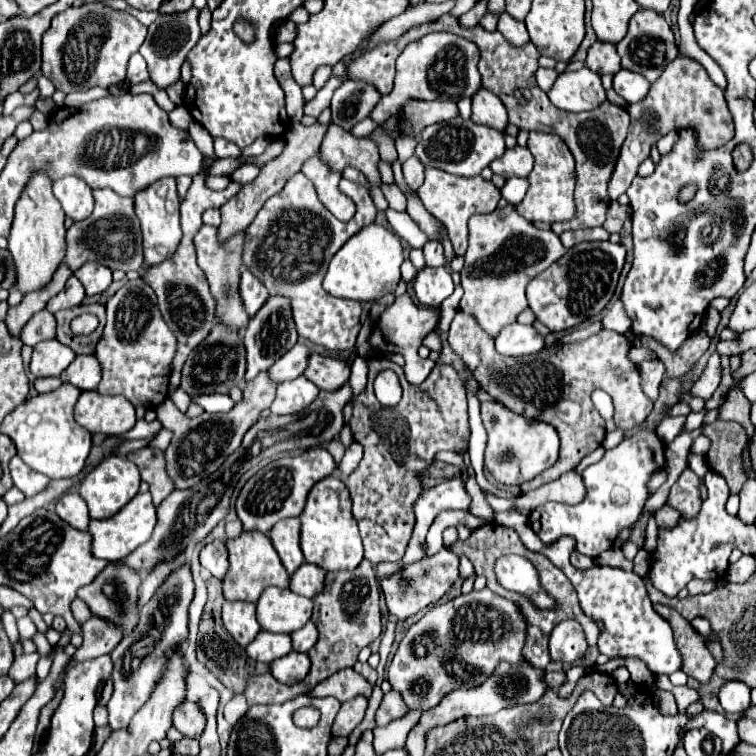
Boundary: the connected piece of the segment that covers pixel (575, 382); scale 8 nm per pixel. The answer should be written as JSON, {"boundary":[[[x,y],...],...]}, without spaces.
{"boundary":[[[456,312],[450,332],[448,332],[448,344],[450,348],[462,358],[464,366],[474,374],[478,386],[486,390],[496,402],[504,404],[508,410],[516,414],[524,414],[528,418],[538,418],[548,424],[552,424],[558,430],[560,436],[560,458],[554,466],[550,466],[546,472],[536,476],[534,480],[520,486],[522,492],[534,490],[546,482],[552,482],[560,478],[564,472],[576,468],[584,456],[588,456],[592,450],[596,450],[604,440],[604,420],[598,414],[598,410],[592,406],[590,394],[594,390],[606,390],[610,396],[614,396],[614,422],[620,424],[622,430],[632,430],[634,426],[640,426],[648,414],[652,412],[652,400],[642,392],[640,388],[640,370],[636,364],[628,360],[628,352],[632,344],[626,336],[616,334],[612,330],[602,330],[600,334],[590,336],[582,342],[570,342],[570,344],[552,344],[544,348],[542,352],[536,352],[532,356],[502,356],[494,348],[494,340],[476,324],[474,316],[468,316],[464,312]]]}

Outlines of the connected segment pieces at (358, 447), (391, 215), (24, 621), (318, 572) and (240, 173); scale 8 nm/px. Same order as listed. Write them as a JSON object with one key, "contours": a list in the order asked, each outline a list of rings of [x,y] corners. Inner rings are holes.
{"contours":[[[[352,442],[352,446],[346,450],[344,458],[342,458],[342,460],[340,460],[340,464],[338,464],[338,470],[340,470],[342,478],[350,476],[350,474],[358,468],[358,464],[360,464],[362,456],[364,456],[364,448],[362,448],[362,444]]],[[[386,210],[388,222],[392,224],[394,232],[406,240],[412,248],[422,248],[428,242],[428,236],[418,228],[418,224],[410,218],[408,212],[396,212],[396,210]]],[[[24,616],[18,620],[18,632],[20,632],[22,640],[30,640],[36,634],[36,626],[28,616]]],[[[302,564],[294,574],[292,574],[292,582],[290,582],[290,590],[306,596],[306,598],[314,598],[322,588],[324,588],[324,576],[326,572],[320,566],[314,564]]],[[[244,164],[244,166],[240,166],[230,178],[236,180],[236,182],[242,182],[242,184],[248,184],[248,182],[252,182],[252,180],[258,176],[258,172],[260,172],[258,166],[254,166],[254,164]]]]}

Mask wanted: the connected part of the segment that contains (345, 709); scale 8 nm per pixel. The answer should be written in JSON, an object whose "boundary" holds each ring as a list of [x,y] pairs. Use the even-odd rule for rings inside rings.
{"boundary":[[[358,696],[354,700],[344,702],[342,708],[340,708],[340,712],[338,712],[338,716],[336,716],[336,722],[332,726],[332,734],[348,738],[350,732],[362,722],[366,706],[368,706],[368,702],[366,702],[364,696]]]}

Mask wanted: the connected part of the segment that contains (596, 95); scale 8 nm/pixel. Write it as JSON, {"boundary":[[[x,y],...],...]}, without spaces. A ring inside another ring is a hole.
{"boundary":[[[588,68],[578,72],[562,72],[548,90],[550,102],[566,112],[586,112],[606,100],[600,76]]]}

